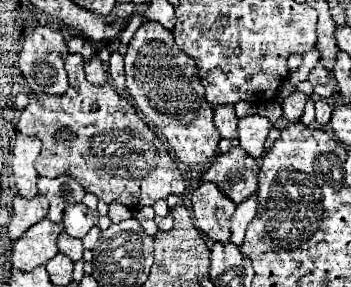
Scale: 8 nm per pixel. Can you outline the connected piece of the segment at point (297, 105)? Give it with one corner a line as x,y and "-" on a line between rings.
294,90
288,98
284,98
284,100
280,100
280,106
282,106
282,116
286,118
286,120
292,120
292,122
296,122
296,120
300,120
300,116
302,116
302,112
304,112
304,102
308,100
308,96
304,96
302,92
298,92
298,90

